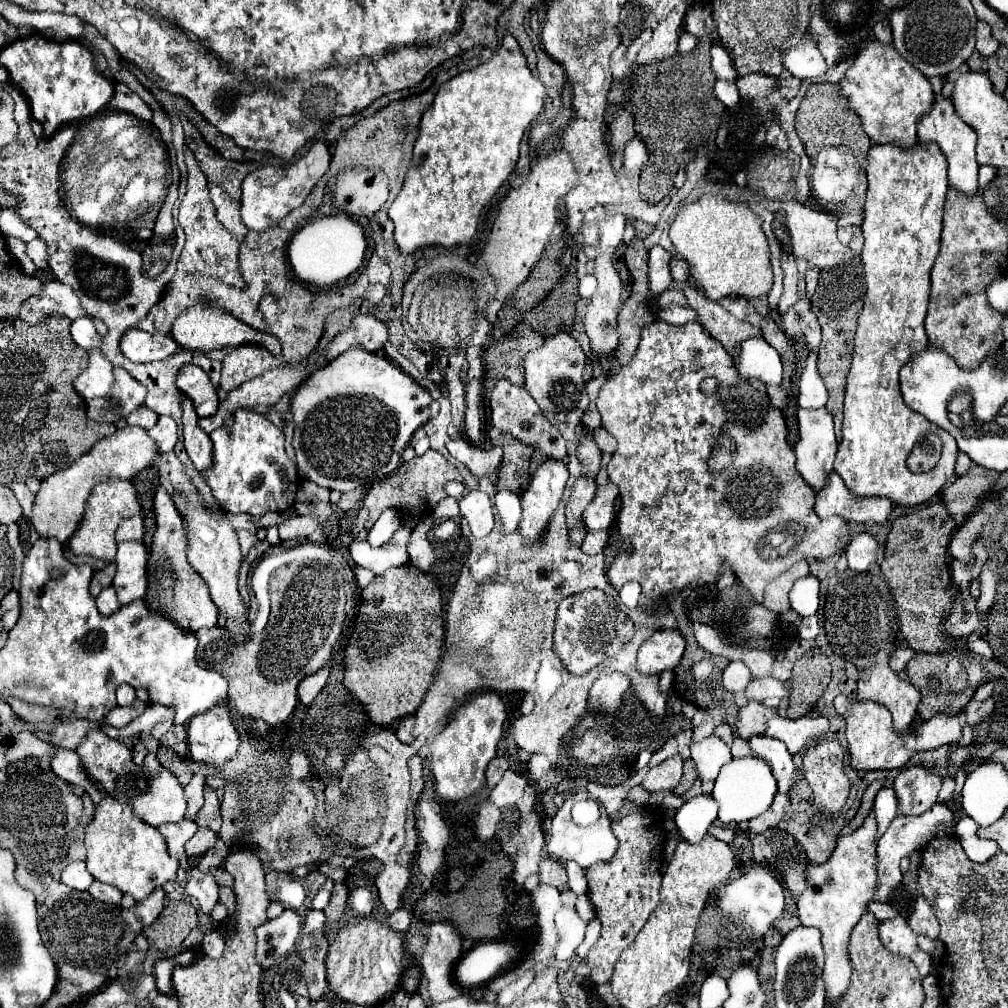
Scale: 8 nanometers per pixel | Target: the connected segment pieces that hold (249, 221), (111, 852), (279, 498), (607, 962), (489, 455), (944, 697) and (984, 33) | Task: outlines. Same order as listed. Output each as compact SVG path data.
M314 142L308 154L304 154L298 162L282 170L280 178L278 178L278 172L272 170L272 166L264 166L264 168L250 172L242 182L242 198L240 198L240 216L246 228L254 232L264 232L272 228L274 224L278 224L278 220L282 220L288 212L302 206L310 190L326 174L328 164L330 164L328 146L324 142Z
M104 798L96 806L96 814L86 828L86 850L88 850L88 872L106 884L116 886L120 892L130 894L134 900L144 900L154 888L164 882L176 880L178 860L168 854L164 836L132 816L132 808L116 802L114 798Z
M240 408L234 414L234 426L230 430L222 426L209 436L214 442L212 466L202 472L202 478L212 488L214 500L224 506L226 512L264 516L266 512L286 512L294 504L300 476L294 462L286 456L282 430L276 428L264 414Z
M634 810L626 816L622 816L618 822L612 822L612 830L614 830L616 838L620 840L620 848L618 848L616 856L610 862L592 864L586 870L590 900L594 904L596 916L602 920L602 934L600 934L596 946L592 946L592 950L588 952L588 962L592 966L592 980L596 984L610 982L614 964L618 962L620 954L634 942L636 934L640 932L640 928L646 924L648 916L656 910L656 906L660 902L658 892L660 892L660 882L662 882L660 868L662 868L662 844L664 844L664 834L660 828L662 828L662 814L658 814L658 812L650 814L648 810Z
M452 438L452 440L448 440L446 448L456 460L460 460L478 478L494 472L502 460L502 448L500 446L494 446L492 450L482 450L478 446L468 444L466 440Z
M950 650L950 652L918 652L908 664L906 674L910 672L910 682L920 690L920 706L918 714L922 720L932 718L932 714L948 714L956 716L970 702L976 688L991 679L997 679L1006 672L1006 667L995 658L978 656L970 650Z
M978 22L976 24L976 50L982 56L992 56L998 50L998 46L1000 44L996 42L996 38L992 38L990 26L986 22Z

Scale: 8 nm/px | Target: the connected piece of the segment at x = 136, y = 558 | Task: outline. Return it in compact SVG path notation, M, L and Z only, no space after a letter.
M142 542L118 544L116 556L116 576L112 586L118 592L118 602L130 604L146 596L146 548Z

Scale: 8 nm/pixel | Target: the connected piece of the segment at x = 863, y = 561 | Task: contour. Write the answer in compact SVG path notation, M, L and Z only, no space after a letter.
M860 532L858 536L854 536L846 548L846 558L848 558L848 566L856 572L866 572L868 566L876 560L878 556L878 548L880 542L868 534L868 532Z

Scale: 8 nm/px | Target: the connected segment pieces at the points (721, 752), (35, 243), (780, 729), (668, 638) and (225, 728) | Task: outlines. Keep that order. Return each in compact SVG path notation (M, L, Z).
M708 736L702 742L692 742L692 760L698 770L698 778L704 780L714 780L718 776L718 770L732 760L730 748L718 738L718 736Z
M34 238L32 242L26 244L26 254L28 254L30 260L36 264L36 268L46 268L46 266L48 266L46 244L44 244L40 238Z
M810 712L810 714L796 718L796 720L774 716L768 722L766 736L782 740L786 744L788 752L796 754L802 748L806 748L806 746L814 744L816 740L824 738L828 728L830 728L828 718L822 716L822 714L816 714L816 712Z
M656 630L638 650L636 668L644 676L654 676L676 668L684 654L684 638L678 630Z
M220 704L190 720L188 750L194 762L218 768L236 756L238 744L240 738L226 704Z

